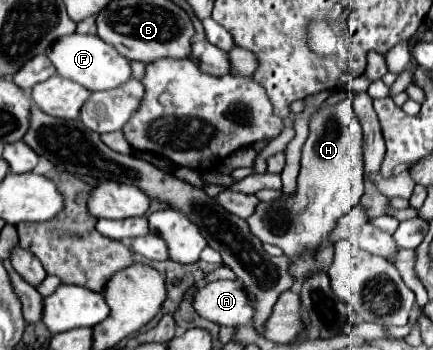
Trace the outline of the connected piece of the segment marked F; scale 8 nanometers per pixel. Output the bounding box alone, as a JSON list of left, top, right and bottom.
[46,35,132,91]

